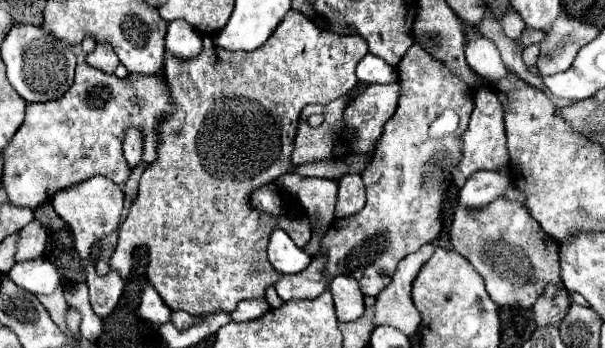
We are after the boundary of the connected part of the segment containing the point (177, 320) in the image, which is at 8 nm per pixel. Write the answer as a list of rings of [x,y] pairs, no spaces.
[[[174,312],[172,314],[172,324],[178,328],[178,330],[186,330],[186,328],[192,328],[196,322],[200,322],[196,316],[190,316],[186,312]]]

